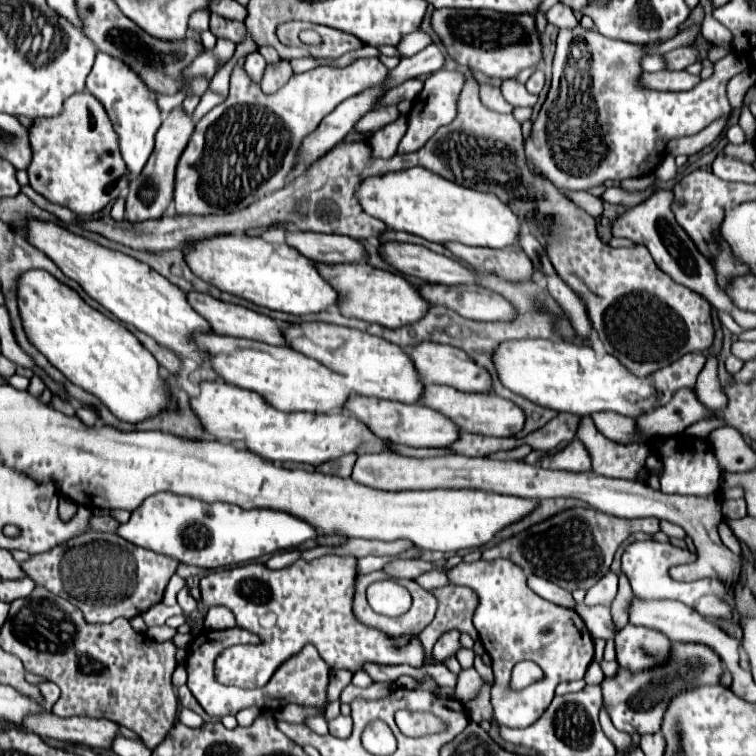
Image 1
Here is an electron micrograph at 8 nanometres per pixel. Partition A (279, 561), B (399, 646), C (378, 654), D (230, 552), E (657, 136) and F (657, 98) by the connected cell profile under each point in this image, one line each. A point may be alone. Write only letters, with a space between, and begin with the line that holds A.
A
B C
D
E F

